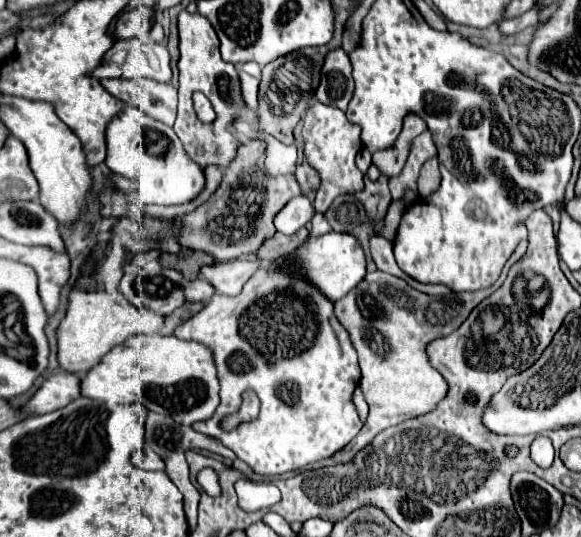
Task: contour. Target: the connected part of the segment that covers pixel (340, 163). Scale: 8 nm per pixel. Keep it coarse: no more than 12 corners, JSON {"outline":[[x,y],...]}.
{"outline":[[312,104],[304,156],[320,176],[316,212],[364,190],[354,164],[360,128],[342,110]]}

